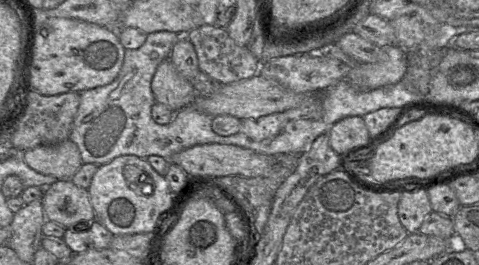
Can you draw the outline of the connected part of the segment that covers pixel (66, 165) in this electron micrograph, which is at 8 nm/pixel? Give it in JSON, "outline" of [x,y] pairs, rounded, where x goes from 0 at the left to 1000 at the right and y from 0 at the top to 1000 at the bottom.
{"outline":[[[146,525],[54,566],[50,608],[71,645],[121,679],[148,679],[173,619],[161,547]]]}

